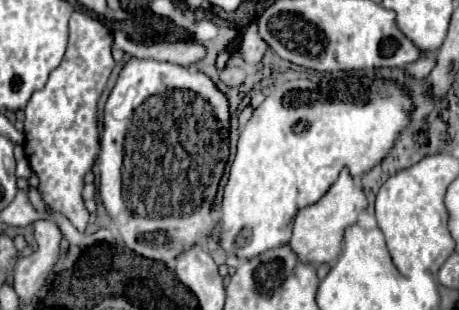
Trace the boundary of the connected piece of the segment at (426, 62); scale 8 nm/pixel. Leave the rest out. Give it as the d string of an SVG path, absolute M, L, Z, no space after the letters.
M434 56L420 58L405 66L406 75L418 79L426 77L432 71L434 65L436 65Z

